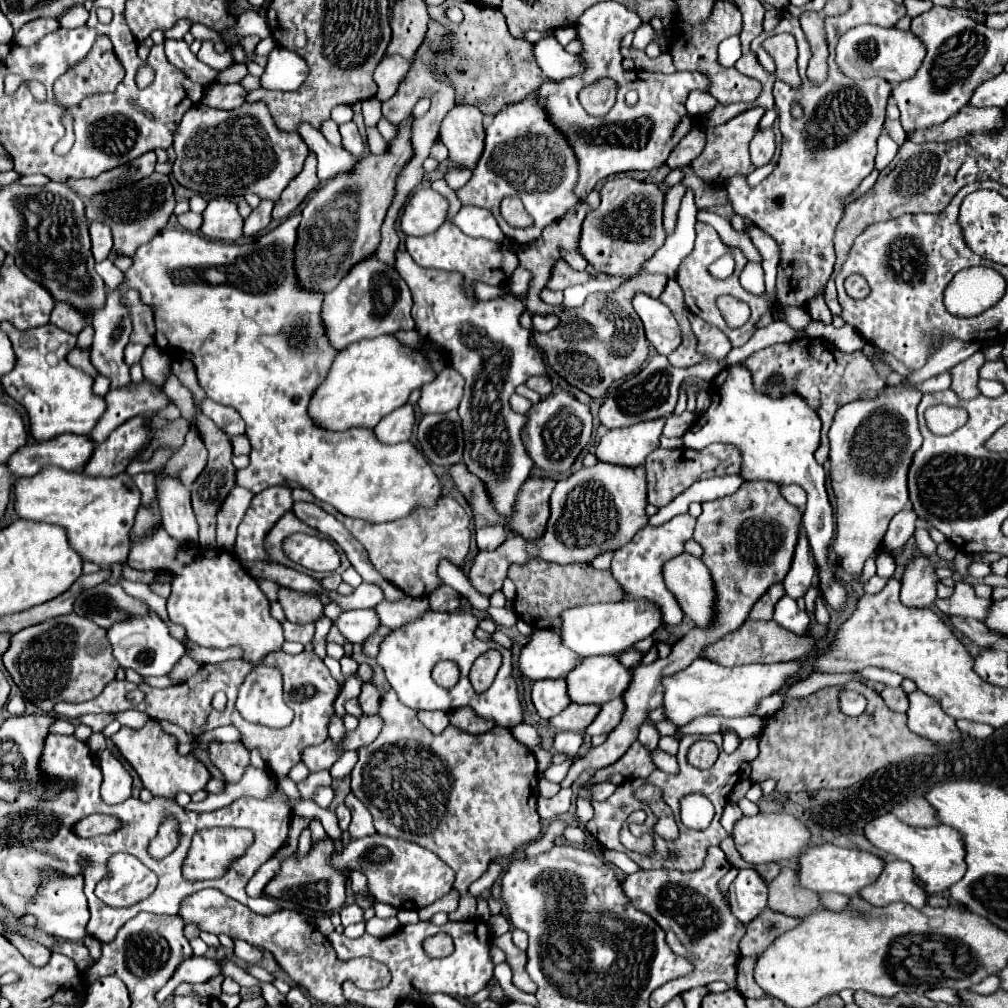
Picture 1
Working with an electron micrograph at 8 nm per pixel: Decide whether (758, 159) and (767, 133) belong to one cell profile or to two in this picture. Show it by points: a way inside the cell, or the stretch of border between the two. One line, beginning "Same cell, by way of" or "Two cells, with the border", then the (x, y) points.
Same cell, by way of (755, 152)

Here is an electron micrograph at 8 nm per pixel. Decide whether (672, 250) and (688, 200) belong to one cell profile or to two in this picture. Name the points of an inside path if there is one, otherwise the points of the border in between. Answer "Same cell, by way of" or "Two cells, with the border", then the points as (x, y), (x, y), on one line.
Same cell, by way of (674, 244)

